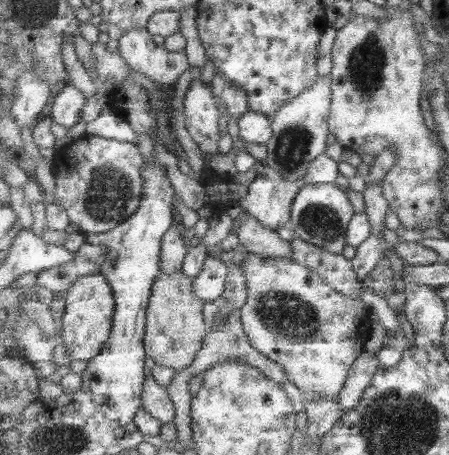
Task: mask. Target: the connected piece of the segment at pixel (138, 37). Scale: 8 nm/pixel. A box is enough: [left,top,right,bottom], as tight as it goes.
[118,26,191,93]

